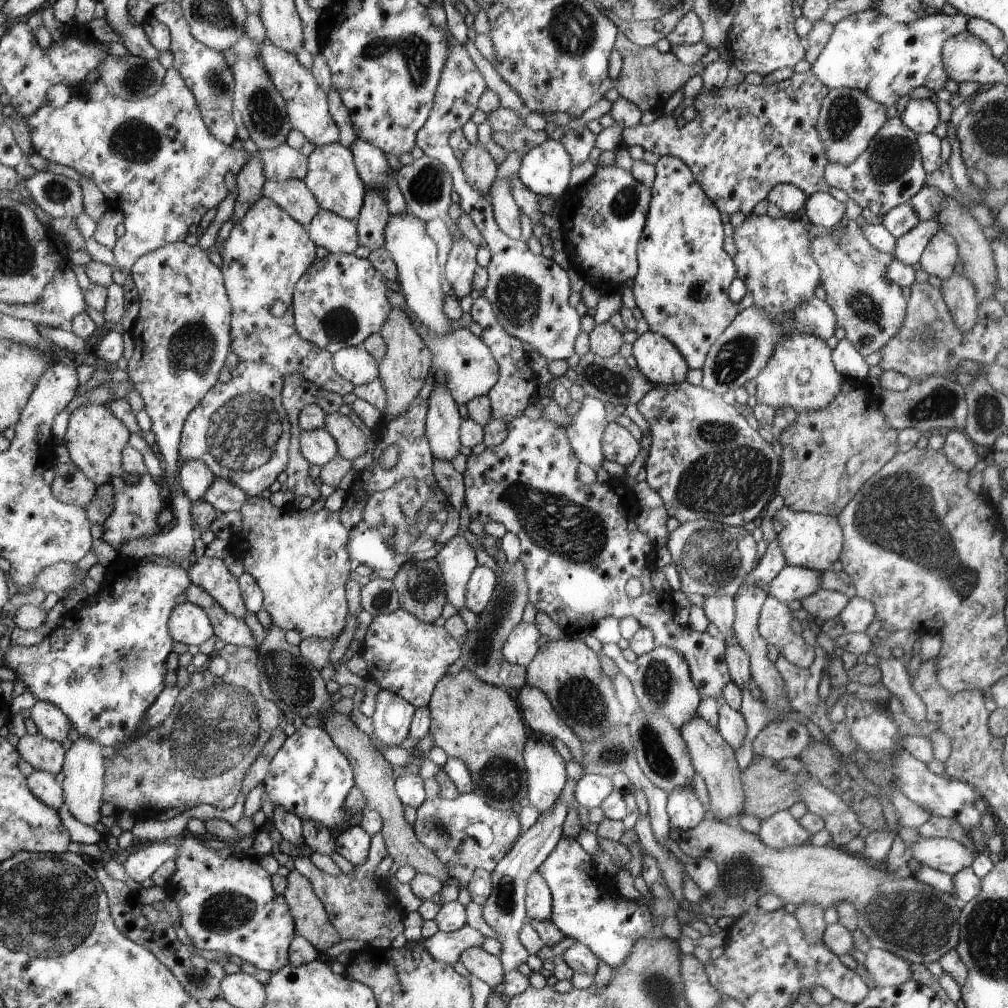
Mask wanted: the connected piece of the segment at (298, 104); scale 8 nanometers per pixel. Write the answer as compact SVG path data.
M267 41L259 55L267 73L272 74L271 81L276 82L275 89L288 98L288 118L292 118L292 126L304 134L306 141L317 146L336 143L339 128L329 113L327 91L319 85L311 69L303 67L292 53L280 50Z

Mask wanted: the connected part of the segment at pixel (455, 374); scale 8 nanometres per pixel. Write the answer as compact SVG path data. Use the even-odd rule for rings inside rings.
M392 291L389 295L389 301L392 308L403 310L412 319L415 330L423 337L423 341L428 345L428 350L432 351L432 368L434 372L445 372L447 389L457 403L466 404L477 396L487 394L498 380L499 366L494 355L480 337L476 337L469 329L465 328L456 328L447 335L438 336L428 330L416 318L414 312L408 308L401 292Z

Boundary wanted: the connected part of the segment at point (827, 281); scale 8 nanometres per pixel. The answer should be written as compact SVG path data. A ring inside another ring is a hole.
M849 219L844 230L842 241L837 241L833 234L811 239L811 249L821 270L820 286L826 292L825 301L836 315L837 326L844 328L845 338L864 357L881 350L896 336L906 316L907 301L902 297L902 288L887 277L893 256L874 248L857 221Z

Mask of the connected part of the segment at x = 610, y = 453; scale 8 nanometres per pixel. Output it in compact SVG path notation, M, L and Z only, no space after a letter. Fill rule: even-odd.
M611 421L602 435L602 450L606 460L628 467L640 452L640 442L629 430Z

